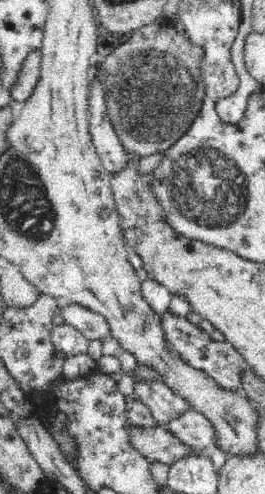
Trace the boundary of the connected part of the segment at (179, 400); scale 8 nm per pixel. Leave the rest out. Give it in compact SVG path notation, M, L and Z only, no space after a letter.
M135 381L135 390L142 404L151 410L158 427L166 429L182 413L195 410L187 398L162 381Z

